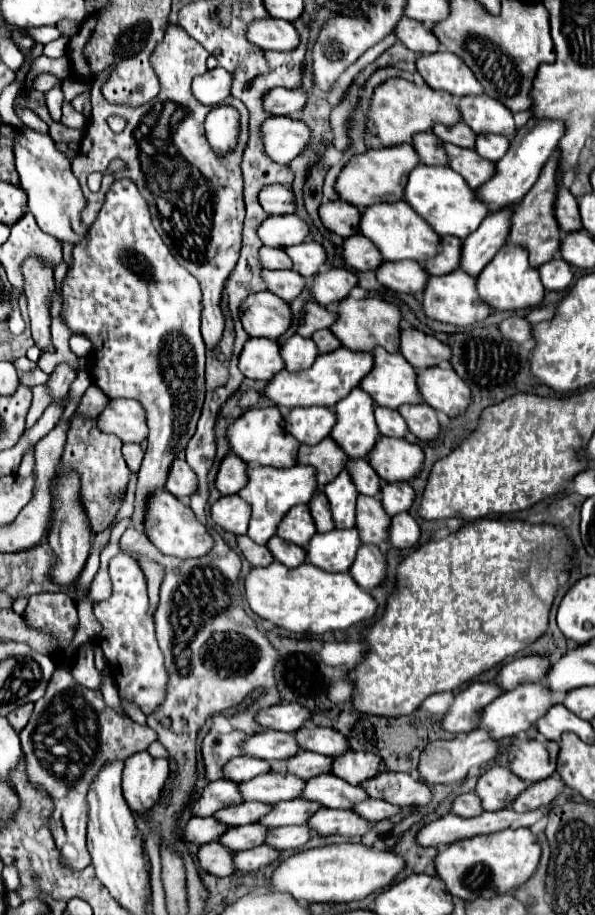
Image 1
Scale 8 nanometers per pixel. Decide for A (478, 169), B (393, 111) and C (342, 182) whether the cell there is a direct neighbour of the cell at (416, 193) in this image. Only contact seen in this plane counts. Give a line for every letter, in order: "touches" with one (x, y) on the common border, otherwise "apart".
A: touches (461, 177)
B: apart
C: touches (406, 180)

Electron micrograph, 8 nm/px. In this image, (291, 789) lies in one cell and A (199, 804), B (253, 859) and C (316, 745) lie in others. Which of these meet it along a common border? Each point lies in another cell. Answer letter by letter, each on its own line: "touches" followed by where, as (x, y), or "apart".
A: touches (239, 792)
B: apart
C: apart

